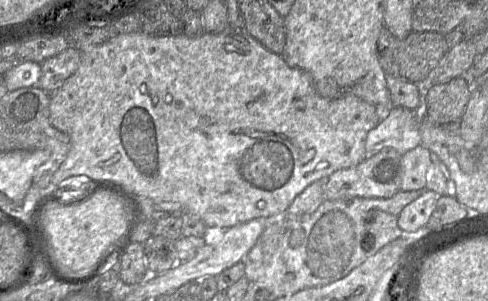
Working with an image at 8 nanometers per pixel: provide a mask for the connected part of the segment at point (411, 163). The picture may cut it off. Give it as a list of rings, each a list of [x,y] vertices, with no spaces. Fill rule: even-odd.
[[[421,144],[402,155],[400,190],[425,189],[426,173],[431,163],[430,151]]]

